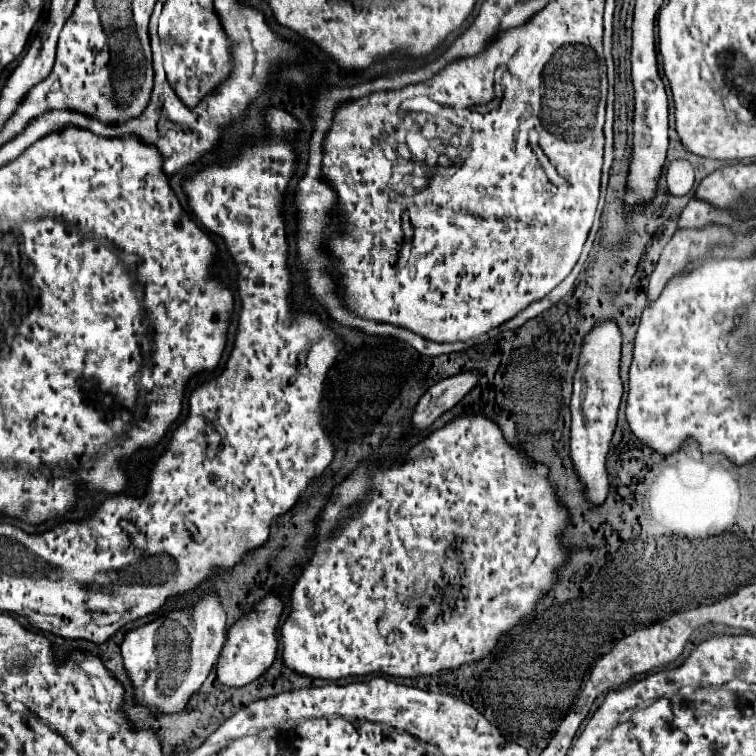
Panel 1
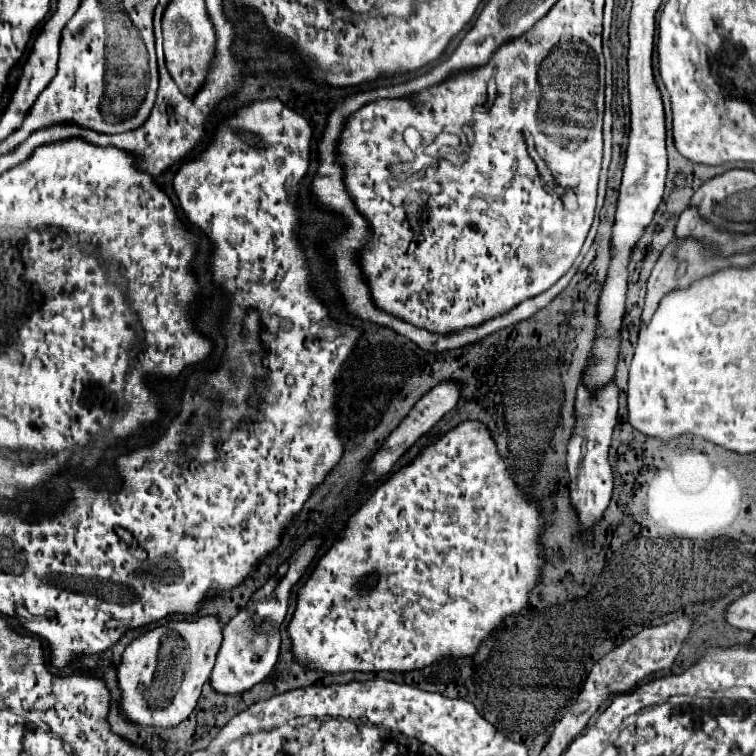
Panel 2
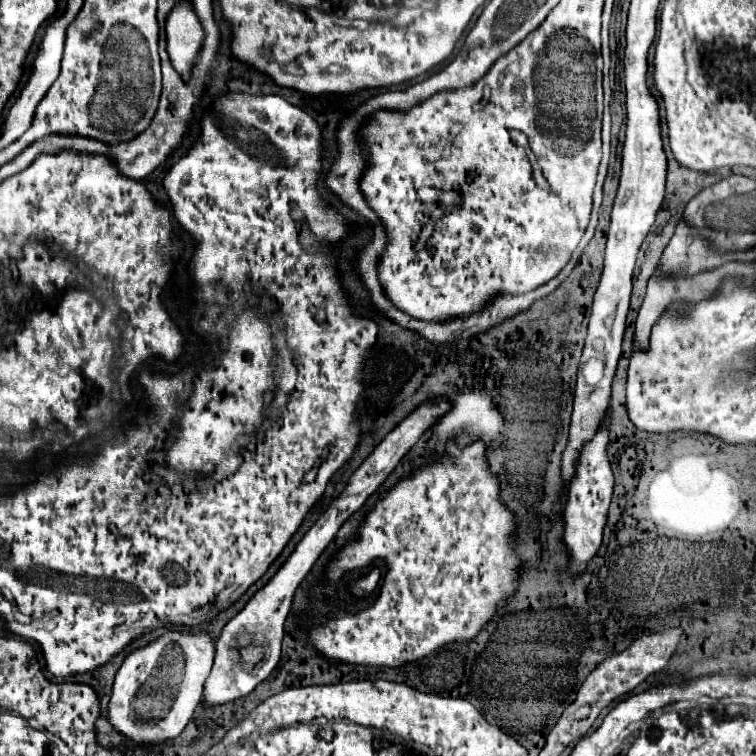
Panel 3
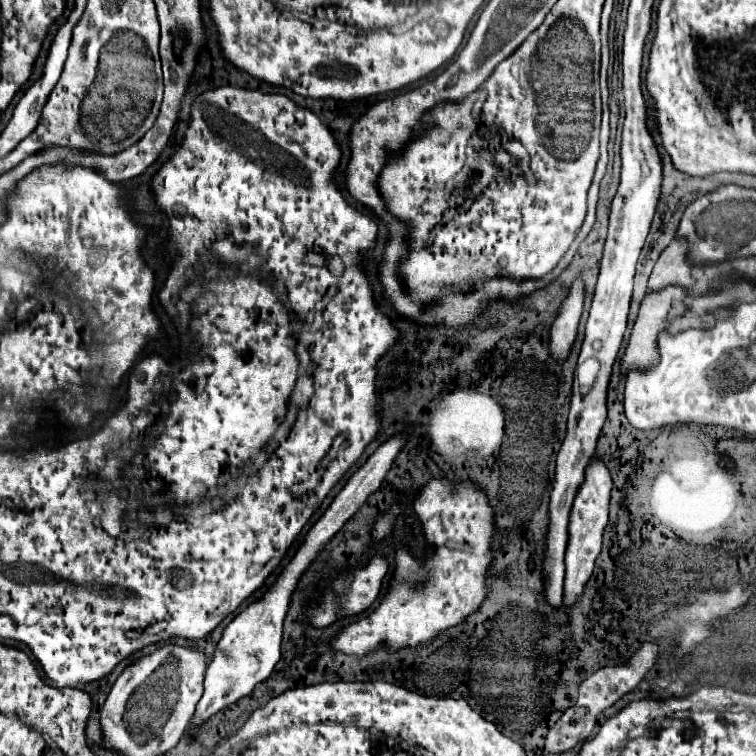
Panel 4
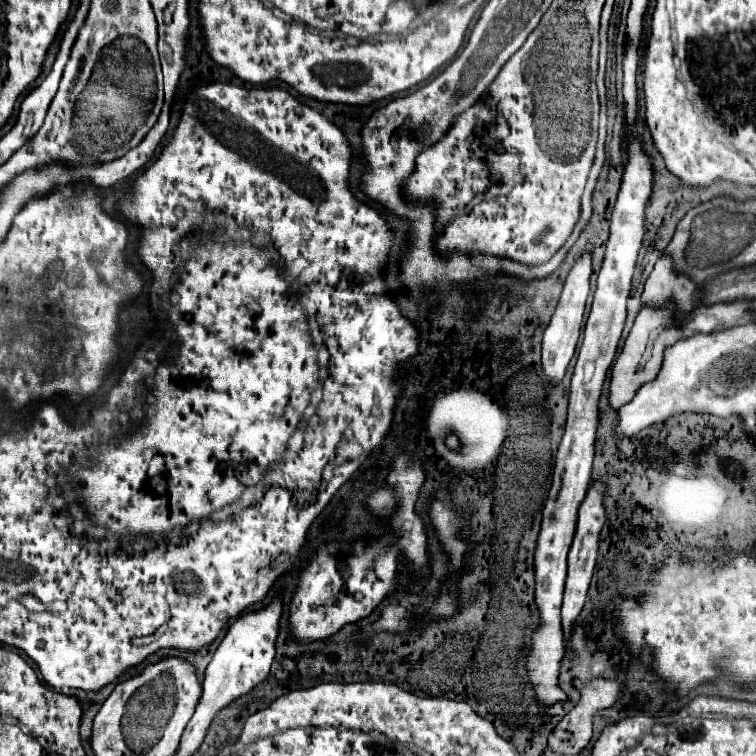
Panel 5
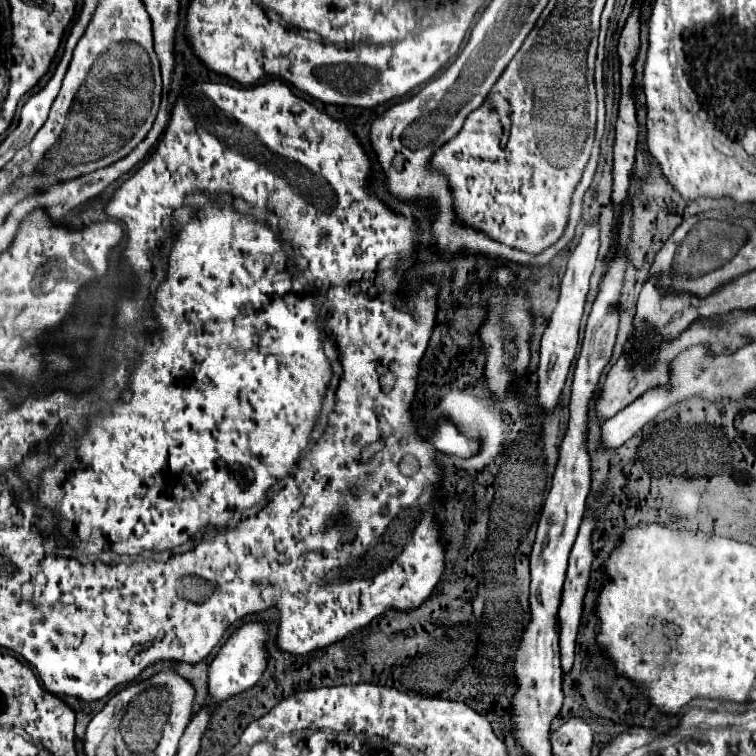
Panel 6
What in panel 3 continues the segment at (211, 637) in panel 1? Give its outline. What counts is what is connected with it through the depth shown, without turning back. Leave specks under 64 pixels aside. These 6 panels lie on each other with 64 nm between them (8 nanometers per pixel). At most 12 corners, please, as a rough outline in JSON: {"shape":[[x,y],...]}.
{"shape":[[168,628],[120,666],[108,722],[140,746],[178,738],[214,662]]}

